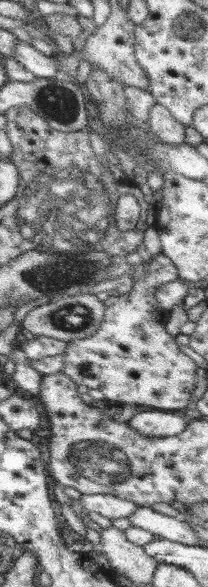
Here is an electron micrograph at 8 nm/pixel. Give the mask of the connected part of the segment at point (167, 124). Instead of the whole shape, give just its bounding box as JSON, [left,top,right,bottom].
[146,104,184,145]

